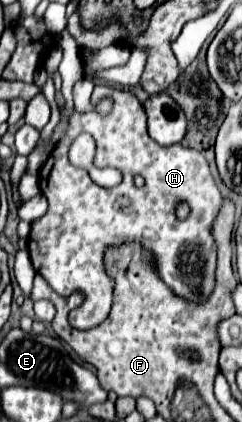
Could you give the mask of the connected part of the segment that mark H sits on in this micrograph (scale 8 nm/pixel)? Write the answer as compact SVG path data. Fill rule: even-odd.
M97 85L91 103L97 103L105 95L113 99L113 113L109 117L99 117L95 111L77 113L77 109L69 113L65 137L57 141L38 173L39 187L49 201L47 215L35 219L29 233L39 235L39 243L43 245L35 271L43 275L49 287L63 297L69 297L73 291L85 293L85 303L69 311L69 323L75 329L97 327L109 315L113 283L103 269L103 251L113 243L143 241L153 251L159 275L179 297L199 301L209 297L215 285L217 255L211 223L221 207L221 193L211 177L209 163L197 149L157 145L145 129L145 107L135 93L111 85ZM83 131L91 133L97 143L95 167L117 167L123 173L123 183L111 191L93 183L87 171L69 169L69 143ZM135 175L145 179L143 187L133 185ZM177 199L185 199L191 205L185 221L175 217L173 207Z

